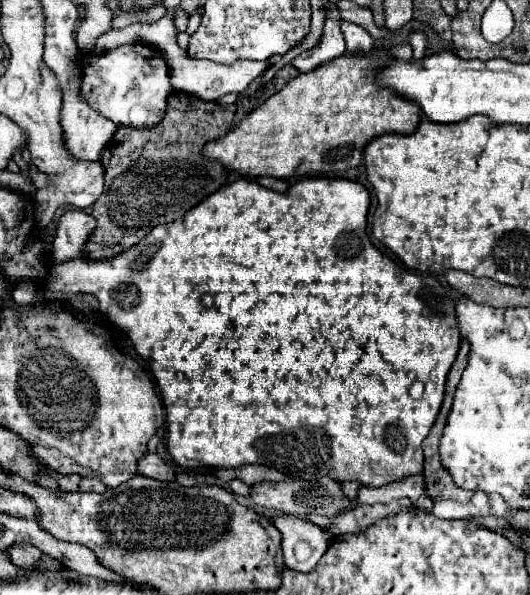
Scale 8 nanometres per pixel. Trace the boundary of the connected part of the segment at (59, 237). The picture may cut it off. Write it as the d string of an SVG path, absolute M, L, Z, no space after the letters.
M63 213L53 237L53 257L57 263L81 257L83 243L95 229L95 219L87 213Z

